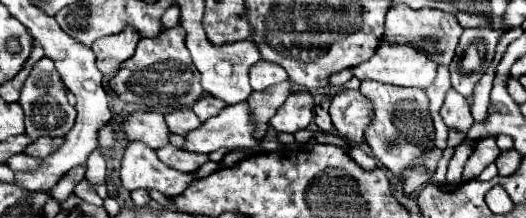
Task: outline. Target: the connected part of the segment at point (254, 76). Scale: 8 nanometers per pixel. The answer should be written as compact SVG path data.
M258 61L254 63L254 67L250 67L250 85L256 91L262 91L274 83L280 83L282 79L286 79L286 71L282 67L278 67L276 63L270 61Z

